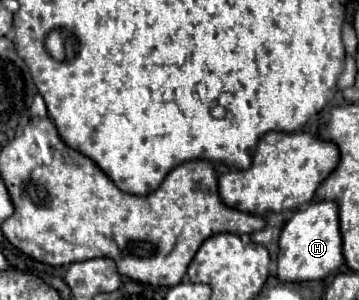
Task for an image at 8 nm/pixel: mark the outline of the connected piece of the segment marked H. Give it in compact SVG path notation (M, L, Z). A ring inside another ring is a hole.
M311 201L305 209L295 211L287 221L279 241L277 277L281 281L315 281L325 279L343 263L339 231L339 205L335 201Z

